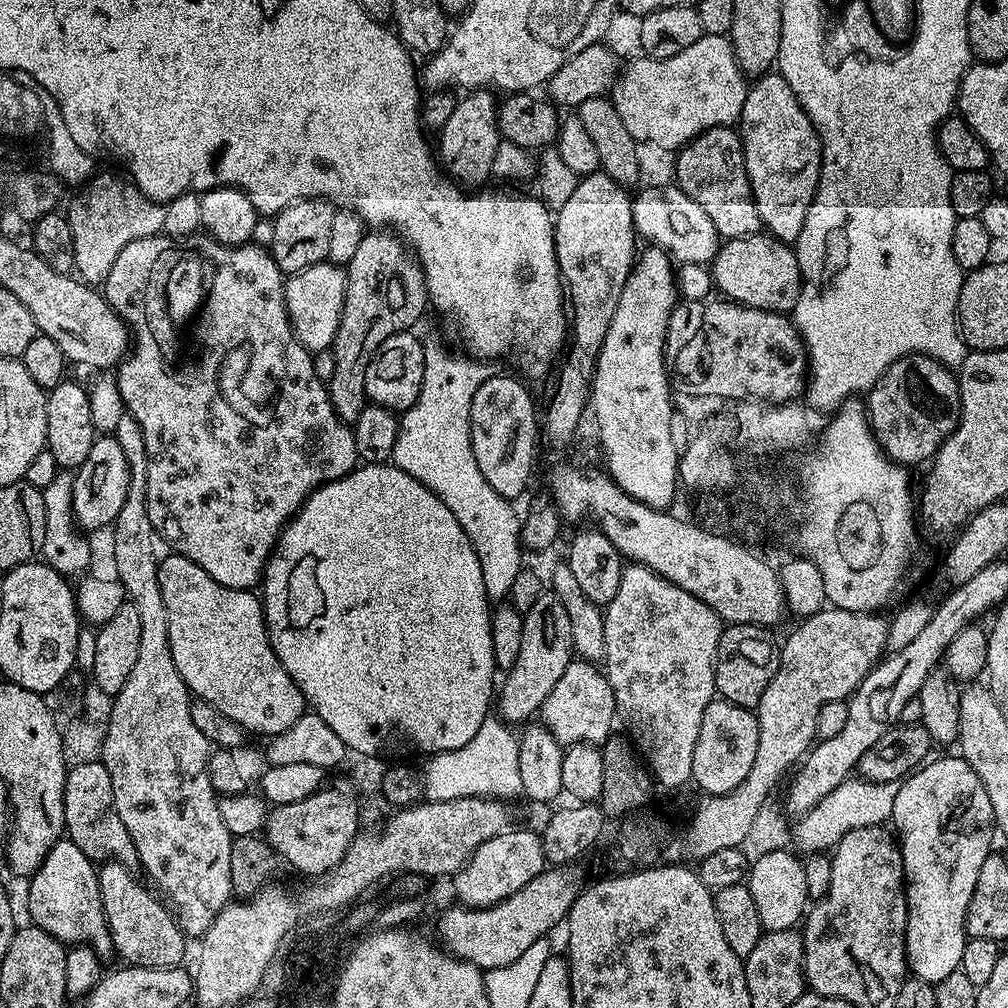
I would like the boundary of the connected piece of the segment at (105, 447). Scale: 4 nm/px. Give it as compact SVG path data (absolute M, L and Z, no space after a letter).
M100 434L90 446L90 454L86 454L86 462L75 469L73 486L73 514L75 523L81 529L91 530L111 525L116 519L118 510L122 510L122 502L128 497L128 487L132 481L130 466L122 446L116 441L115 435Z

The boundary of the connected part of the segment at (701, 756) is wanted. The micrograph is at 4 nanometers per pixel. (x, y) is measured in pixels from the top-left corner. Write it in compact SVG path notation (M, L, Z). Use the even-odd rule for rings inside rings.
M713 698L702 714L702 726L698 732L698 746L694 746L692 780L709 796L721 796L733 792L750 774L754 758L758 754L758 722L753 709L731 704L723 698Z

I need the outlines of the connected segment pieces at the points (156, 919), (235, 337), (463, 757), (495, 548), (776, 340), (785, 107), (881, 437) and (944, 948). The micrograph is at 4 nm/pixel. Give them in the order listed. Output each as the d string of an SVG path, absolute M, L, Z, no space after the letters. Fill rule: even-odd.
M115 862L101 863L98 868L100 897L115 955L120 955L125 965L147 968L174 968L183 965L186 943L184 929L166 907L165 901L151 887L148 889L136 880L132 871L129 865Z
M163 234L140 238L138 241L130 242L130 244L118 254L117 260L113 264L113 268L110 269L108 276L105 277L102 283L102 295L104 299L108 301L108 305L122 317L125 324L127 324L129 329L134 333L134 352L137 352L137 354L140 355L140 361L136 364L136 372L131 372L130 369L121 367L119 371L115 373L114 379L118 390L121 392L121 400L124 403L126 412L137 420L138 425L142 426L149 464L146 498L148 499L150 522L154 526L154 530L157 532L161 541L169 540L169 542L172 543L171 551L173 553L181 556L189 556L195 564L202 566L202 570L206 570L206 574L210 574L210 578L214 578L214 582L222 582L222 586L247 588L249 590L255 589L257 585L261 583L264 568L268 565L268 560L271 558L272 552L276 549L276 544L280 540L281 532L283 532L284 527L286 527L289 520L299 512L301 506L305 504L309 496L311 496L321 484L334 482L338 478L350 474L358 466L355 431L353 431L349 425L345 424L334 410L334 406L330 402L327 383L321 381L315 373L313 353L309 352L308 349L301 344L300 339L296 336L296 329L292 327L292 319L288 316L288 307L284 301L285 273L280 271L279 266L274 262L271 251L269 251L267 247L255 248L254 245L255 243L249 242L247 244L239 244L236 248L231 248L229 244L220 244L207 234L197 235L194 242L171 240L170 237Z
M489 716L487 719L484 720L483 724L481 724L478 728L478 732L475 734L474 738L470 740L467 744L465 744L462 747L459 747L458 750L452 750L452 751L446 751L446 752L440 752L440 753L433 753L429 758L428 762L424 768L422 768L421 773L421 785L422 785L422 792L425 796L425 799L427 801L454 801L458 798L464 798L464 797L476 797L476 796L482 796L487 799L499 799L499 800L510 800L510 797L517 796L519 797L522 794L521 790L521 771L518 770L518 754L520 753L520 746L519 741L517 740L517 737L515 736L515 733L513 732L513 729L505 724L502 720L500 720L499 717L496 716Z
M436 340L423 341L424 346L424 381L422 390L407 412L399 417L400 430L396 435L391 463L406 474L410 474L418 482L422 482L442 502L446 502L446 510L458 518L458 526L470 538L474 550L478 554L478 562L482 566L482 582L486 586L489 601L500 602L511 593L514 578L525 567L522 545L520 542L521 517L516 517L517 505L513 501L502 498L490 482L486 482L482 470L478 470L478 458L474 458L472 431L470 430L470 404L474 402L474 392L490 375L490 368L483 360L471 355L455 356L447 352Z
M681 299L676 308L670 314L670 326L666 334L666 363L668 375L675 391L684 396L717 396L720 400L732 400L731 402L744 402L751 398L756 402L771 402L773 404L783 404L785 402L796 402L805 395L806 377L808 370L808 349L804 347L804 340L796 330L795 324L787 315L778 312L767 312L757 308L745 308L743 304L729 302L727 299L720 300L687 300Z
M765 74L749 87L738 121L738 131L744 147L746 174L750 178L761 225L766 229L767 235L776 237L783 244L795 245L798 234L802 234L806 210L810 210L810 202L814 198L820 177L820 139L816 127L798 102L794 90L790 90L790 82L786 82L786 78L779 74Z
M913 354L898 358L867 393L866 411L872 433L892 460L905 466L931 461L960 420L957 373L932 356Z
M959 754L945 760L933 759L903 781L894 801L891 823L898 837L904 859L904 879L908 898L908 929L904 935L906 964L917 980L938 981L957 971L962 962L966 939L966 914L982 862L993 851L994 817L988 801L986 786L967 760Z

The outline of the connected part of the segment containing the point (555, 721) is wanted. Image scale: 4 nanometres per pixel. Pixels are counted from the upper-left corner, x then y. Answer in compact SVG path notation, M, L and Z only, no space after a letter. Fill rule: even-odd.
M574 658L566 666L562 678L554 682L554 690L550 690L538 716L544 727L550 730L550 734L554 734L554 738L562 746L603 745L613 735L612 720L614 724L618 716L614 690L608 677L595 663Z

